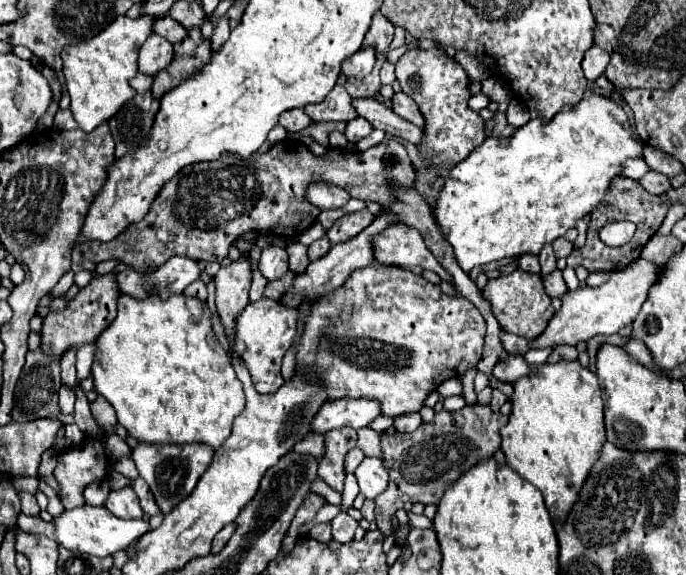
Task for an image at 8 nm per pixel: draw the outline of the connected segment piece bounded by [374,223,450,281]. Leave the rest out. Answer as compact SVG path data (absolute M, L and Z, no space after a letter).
M392 225L374 239L374 255L382 265L400 265L400 267L422 267L440 275L448 281L450 275L436 261L432 251L426 247L418 229L408 225Z

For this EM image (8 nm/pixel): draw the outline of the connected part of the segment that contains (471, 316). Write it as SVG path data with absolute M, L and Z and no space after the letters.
M372 265L358 269L350 279L336 289L334 295L320 299L312 305L306 319L306 331L298 347L296 361L306 367L314 367L316 375L322 377L328 397L370 397L382 403L382 413L398 417L414 413L424 407L426 397L436 387L450 379L460 377L468 369L476 367L482 357L486 335L486 321L480 311L464 297L448 297L442 289L422 275L404 271L398 267Z

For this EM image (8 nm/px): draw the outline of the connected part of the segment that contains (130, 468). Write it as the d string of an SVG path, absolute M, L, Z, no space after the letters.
M120 459L118 463L116 463L116 467L114 467L118 473L122 473L128 481L130 481L130 485L132 485L132 481L134 479L138 479L138 469L136 469L136 465L134 465L134 461L132 459Z

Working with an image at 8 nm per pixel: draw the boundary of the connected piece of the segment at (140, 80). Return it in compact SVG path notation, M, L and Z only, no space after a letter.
M138 73L132 81L136 97L110 119L112 137L116 141L116 157L122 159L130 149L138 149L148 139L160 103L152 97L152 77Z

